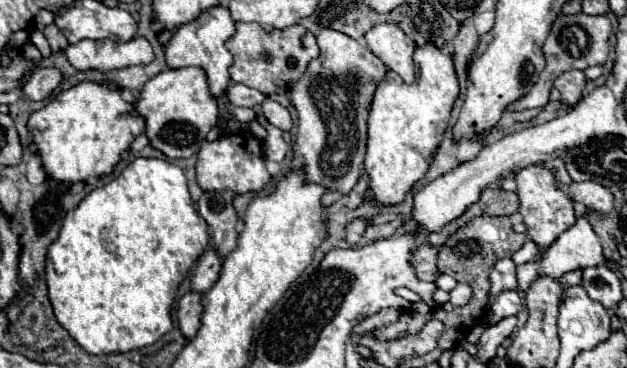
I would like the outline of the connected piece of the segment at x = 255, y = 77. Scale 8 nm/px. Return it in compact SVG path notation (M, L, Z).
M237 22L237 30L229 40L229 50L235 58L233 66L229 68L233 82L261 90L263 94L279 92L283 96L291 92L293 84L305 72L305 66L319 54L317 40L305 26L293 24L283 30L267 32L257 22Z

